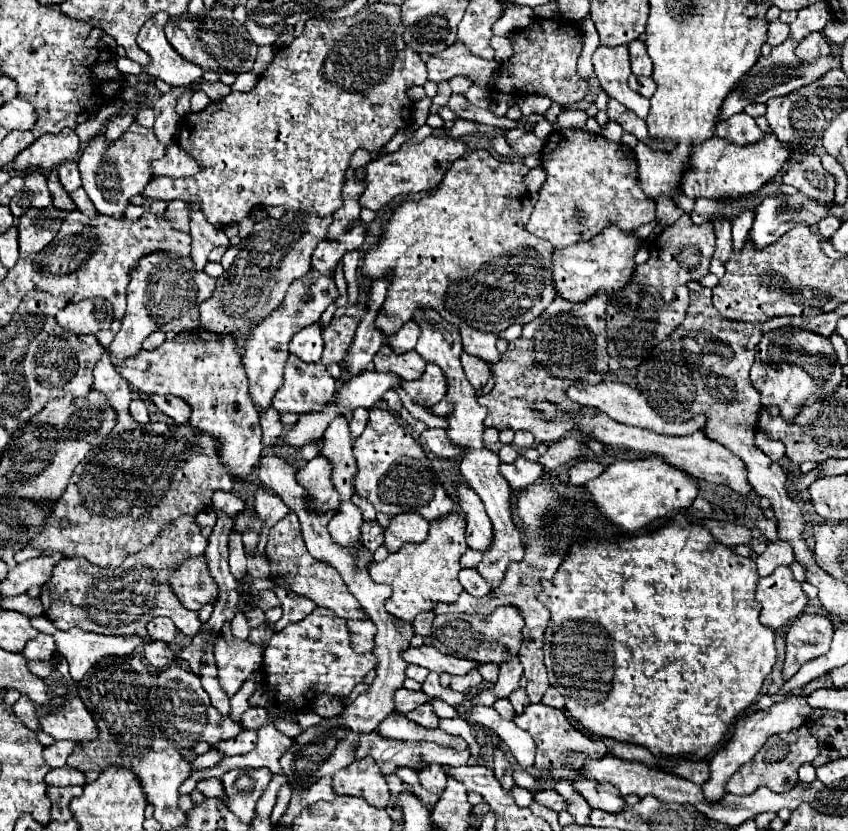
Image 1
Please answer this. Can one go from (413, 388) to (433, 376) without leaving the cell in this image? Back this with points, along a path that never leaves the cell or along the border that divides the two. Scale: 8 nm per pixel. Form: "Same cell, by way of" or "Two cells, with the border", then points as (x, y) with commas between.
Same cell, by way of (427, 385)

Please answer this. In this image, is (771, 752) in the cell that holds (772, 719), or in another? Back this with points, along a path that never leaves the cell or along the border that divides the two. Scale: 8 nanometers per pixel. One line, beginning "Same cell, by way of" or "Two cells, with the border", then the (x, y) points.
Two cells, with the border (728, 793), (726, 787), (731, 776), (743, 764), (751, 762), (771, 736), (781, 732), (790, 732), (805, 723)

